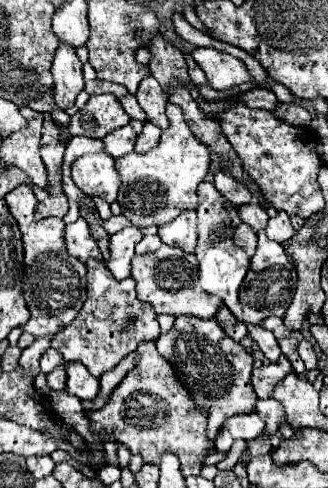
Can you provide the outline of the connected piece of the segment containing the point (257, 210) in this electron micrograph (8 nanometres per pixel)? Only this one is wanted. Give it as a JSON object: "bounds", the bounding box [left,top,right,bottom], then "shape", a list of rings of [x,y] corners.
{"bounds":[239,203,269,231],"shape":[[[257,203],[241,205],[241,207],[239,207],[239,215],[241,215],[241,219],[243,219],[253,231],[265,229],[265,227],[267,227],[267,221],[269,221],[267,211],[265,211],[261,205],[257,205]]]}

